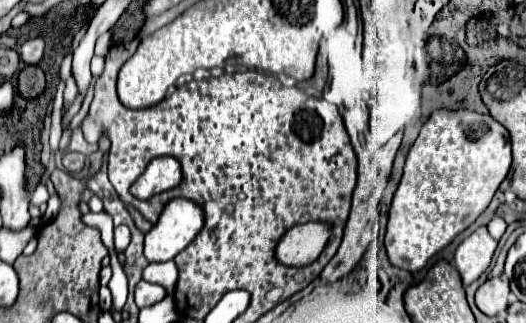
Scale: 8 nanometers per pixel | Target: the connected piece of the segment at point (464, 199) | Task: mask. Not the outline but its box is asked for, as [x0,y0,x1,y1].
[385,110,509,272]

